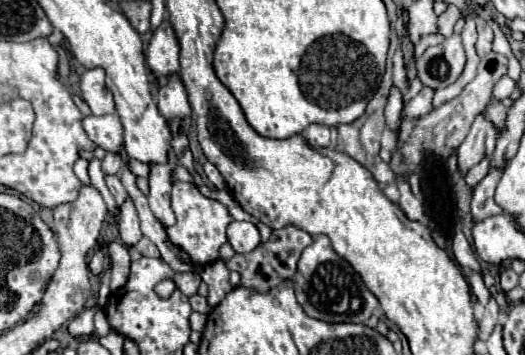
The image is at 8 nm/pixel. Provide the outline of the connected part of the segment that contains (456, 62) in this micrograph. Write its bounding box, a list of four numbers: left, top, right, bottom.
[417,35,465,89]

